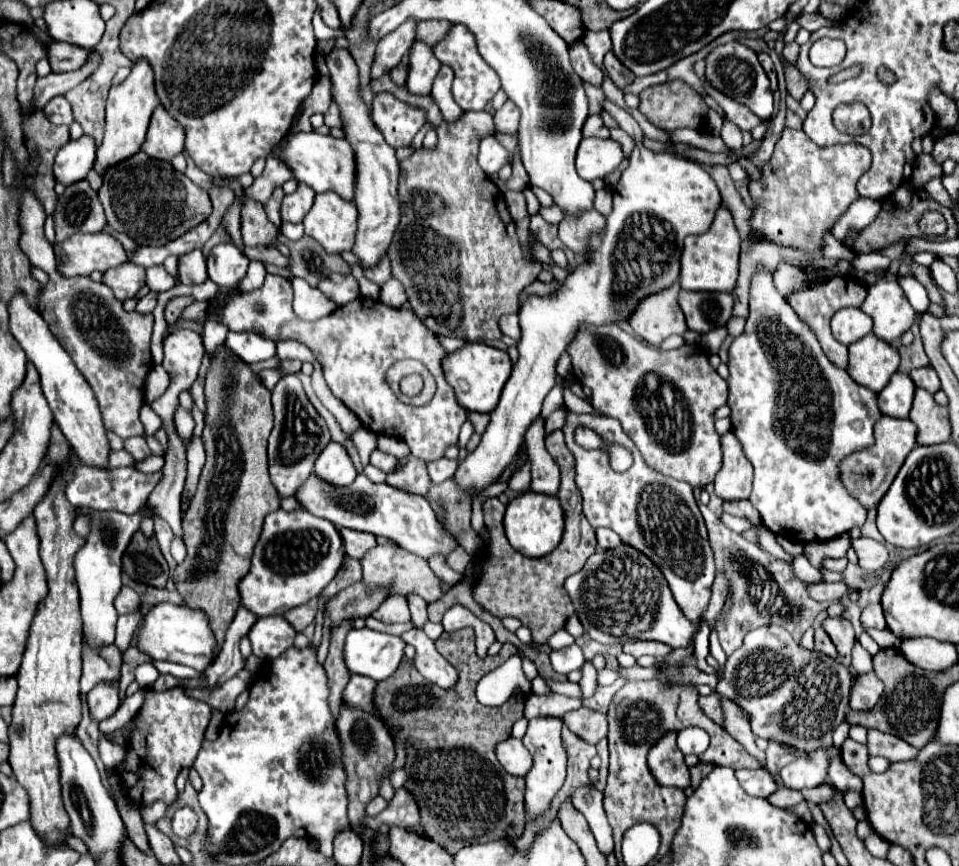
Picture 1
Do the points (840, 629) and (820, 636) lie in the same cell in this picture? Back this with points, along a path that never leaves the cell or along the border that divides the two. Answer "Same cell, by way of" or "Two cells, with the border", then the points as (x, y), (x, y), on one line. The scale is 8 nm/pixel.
Two cells, with the border (822, 627), (833, 641), (836, 653), (838, 653), (838, 659)

